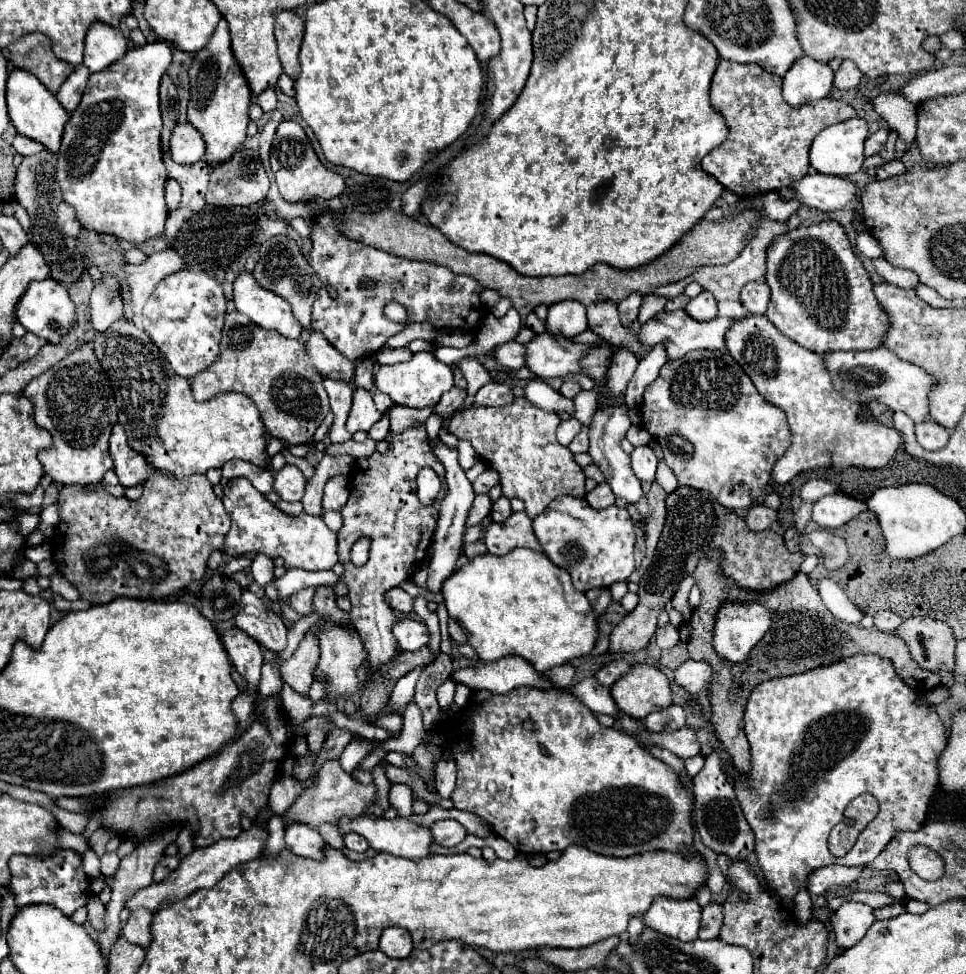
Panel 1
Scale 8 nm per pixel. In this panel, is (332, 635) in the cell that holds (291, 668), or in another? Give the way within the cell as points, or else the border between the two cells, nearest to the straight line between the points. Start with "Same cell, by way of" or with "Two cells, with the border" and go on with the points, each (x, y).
Two cells, with the border (315, 678), (314, 673), (316, 663), (319, 663), (320, 660), (320, 648), (317, 644), (316, 636)

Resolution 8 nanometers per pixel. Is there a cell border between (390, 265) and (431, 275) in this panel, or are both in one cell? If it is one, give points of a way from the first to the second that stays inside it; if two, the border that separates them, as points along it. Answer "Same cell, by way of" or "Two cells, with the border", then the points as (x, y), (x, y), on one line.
Same cell, by way of (408, 267)

